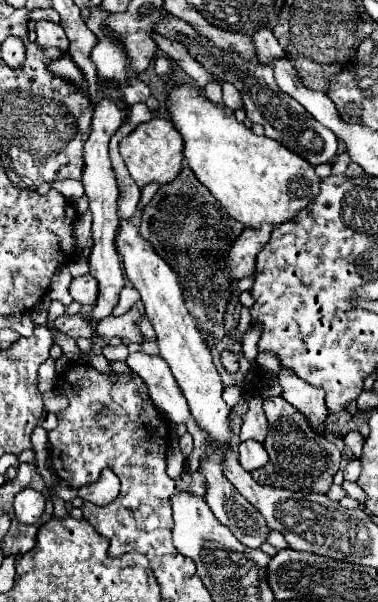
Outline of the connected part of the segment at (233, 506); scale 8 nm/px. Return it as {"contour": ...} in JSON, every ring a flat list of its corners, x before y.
{"contour":[[219,450,213,452,213,454,201,464,199,472,201,472,201,474,205,476,205,480,207,480,207,494,205,494,205,498,207,498,207,504,209,504,211,512,215,514,215,518,217,518,223,526,227,526,227,528,233,532,233,536,235,536,241,544,245,544,247,548,259,548,259,546,267,540,271,528,269,528,267,522,263,520,261,512,259,512,255,506,251,506,249,500,245,500,239,492,235,492,235,486,233,486,231,482,227,482,227,478,223,476,223,466,221,466,221,454,219,454]]}

